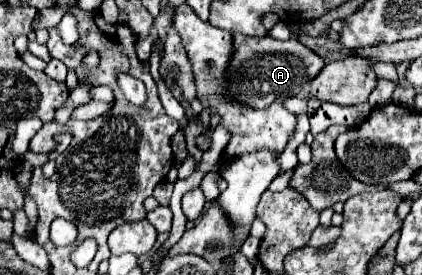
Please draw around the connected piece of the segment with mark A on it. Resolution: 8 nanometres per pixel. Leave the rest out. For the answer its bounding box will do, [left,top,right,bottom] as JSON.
[229,34,325,108]

